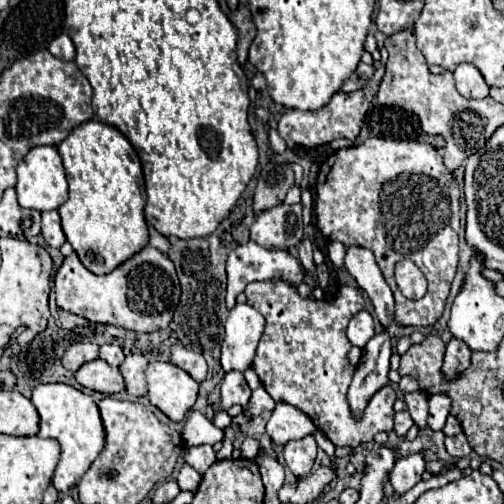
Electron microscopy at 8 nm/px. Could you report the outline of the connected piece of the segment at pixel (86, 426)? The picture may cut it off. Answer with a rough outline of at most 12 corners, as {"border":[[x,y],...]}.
{"border":[[39,384],[39,436],[61,444],[53,474],[67,494],[103,450],[89,394]]}

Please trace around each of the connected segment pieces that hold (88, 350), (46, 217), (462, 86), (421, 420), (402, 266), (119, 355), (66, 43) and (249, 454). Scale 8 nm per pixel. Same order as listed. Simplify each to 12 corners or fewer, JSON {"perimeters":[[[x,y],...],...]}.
{"perimeters":[[[93,342],[73,344],[61,364],[77,372],[85,362],[99,358]],[[57,210],[43,212],[41,234],[53,248],[67,240]],[[459,64],[455,86],[465,98],[489,96],[489,84],[473,64]],[[407,392],[409,414],[419,428],[427,426],[427,396]],[[411,260],[395,266],[397,286],[405,298],[425,296],[427,280]],[[101,346],[101,358],[117,368],[125,360],[119,346]],[[67,34],[49,44],[49,52],[65,62],[75,60],[75,46]],[[245,438],[241,444],[241,456],[255,460],[259,442]]]}

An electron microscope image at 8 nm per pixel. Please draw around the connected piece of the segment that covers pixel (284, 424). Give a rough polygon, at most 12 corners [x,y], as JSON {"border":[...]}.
{"border":[[277,404],[267,434],[279,446],[315,432],[313,420]]}

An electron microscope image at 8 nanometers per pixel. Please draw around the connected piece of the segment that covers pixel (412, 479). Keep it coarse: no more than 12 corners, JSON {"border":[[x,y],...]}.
{"border":[[421,454],[399,458],[391,484],[395,494],[411,490],[425,472]]}

